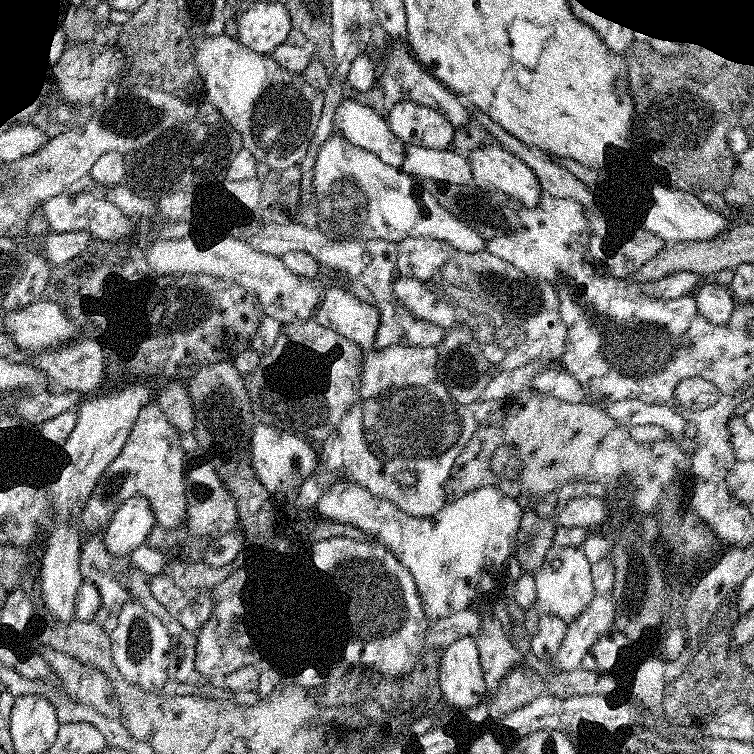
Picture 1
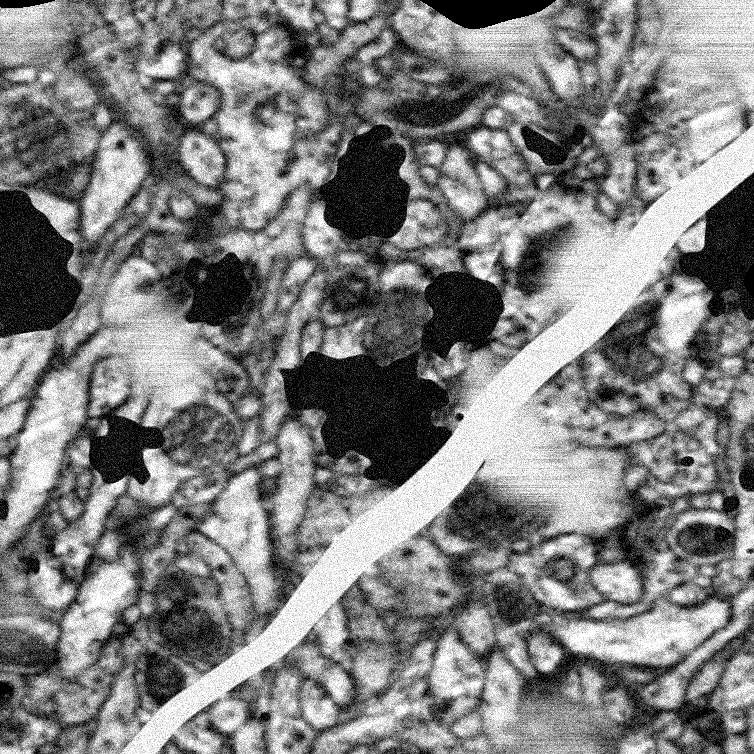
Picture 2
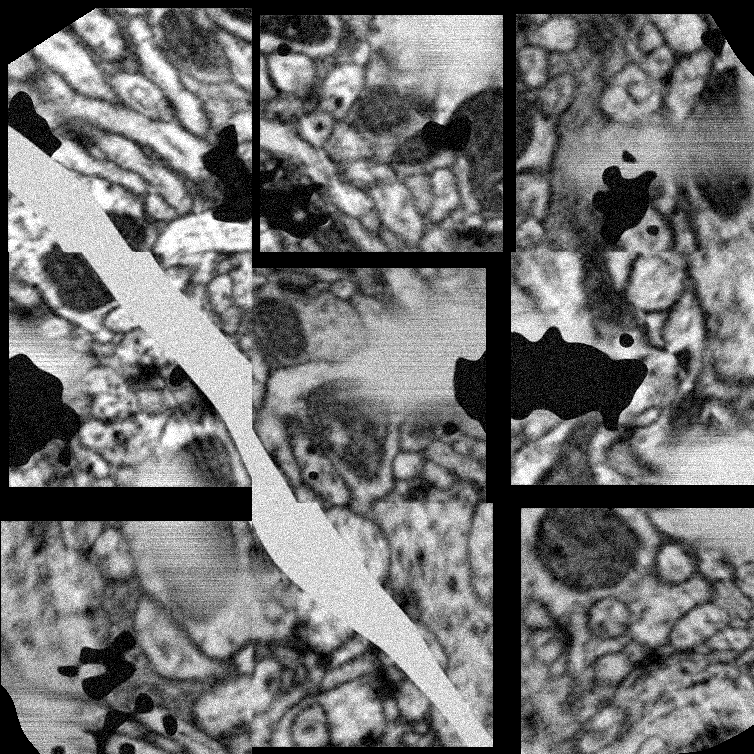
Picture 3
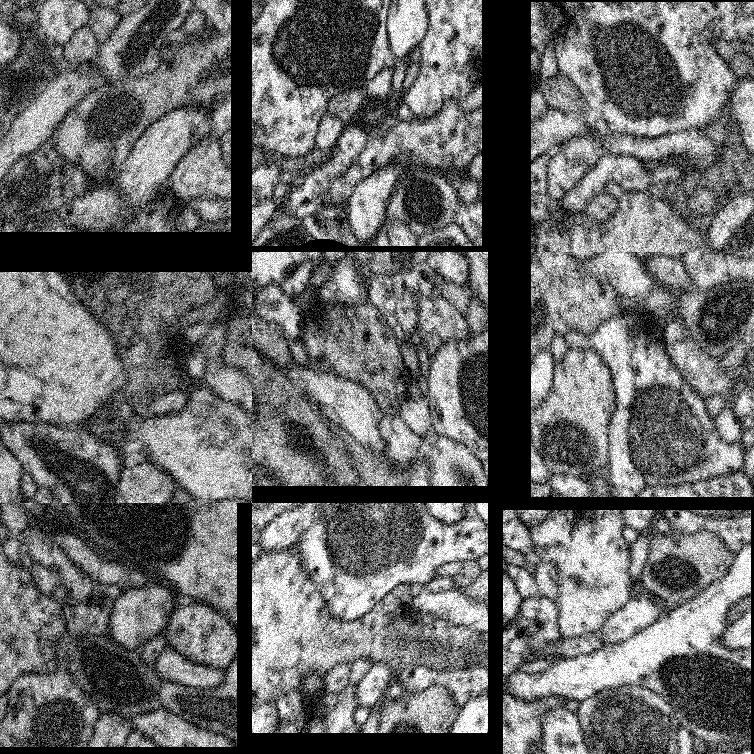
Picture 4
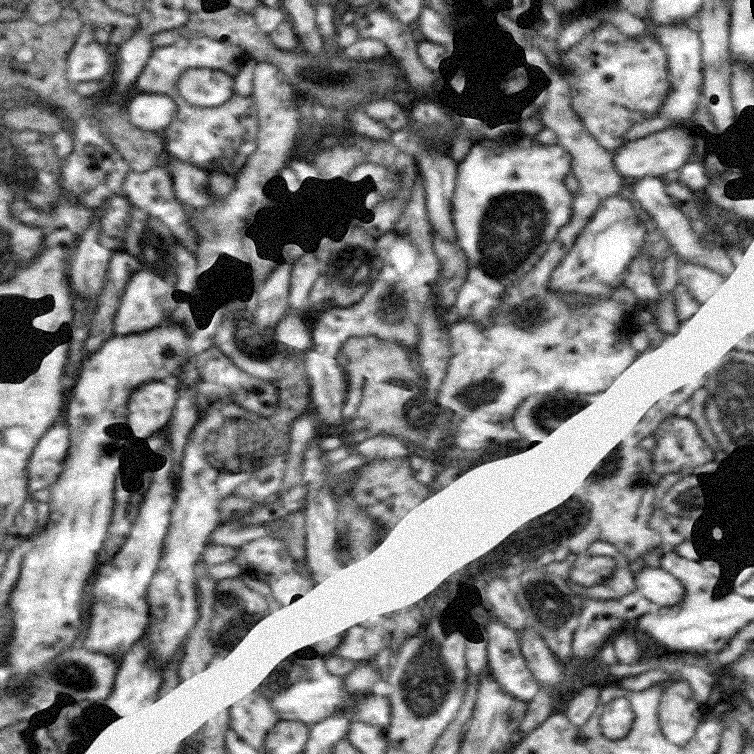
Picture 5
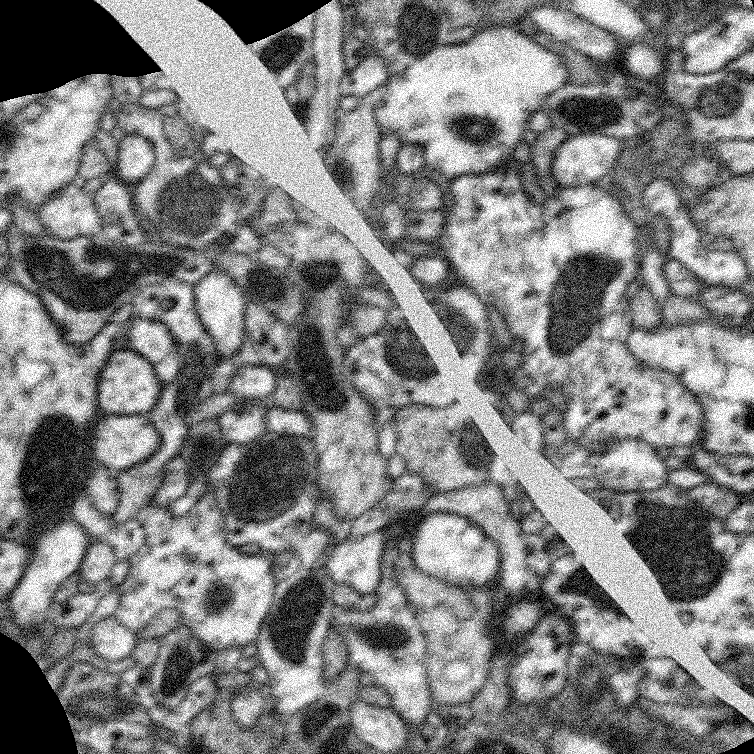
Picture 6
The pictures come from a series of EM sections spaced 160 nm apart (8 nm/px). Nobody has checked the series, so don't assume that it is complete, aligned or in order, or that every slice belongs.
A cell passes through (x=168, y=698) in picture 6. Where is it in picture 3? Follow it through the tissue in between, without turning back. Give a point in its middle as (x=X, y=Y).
(x=532, y=61)

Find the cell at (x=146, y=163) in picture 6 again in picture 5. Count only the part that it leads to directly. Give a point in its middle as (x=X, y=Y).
(x=155, y=112)

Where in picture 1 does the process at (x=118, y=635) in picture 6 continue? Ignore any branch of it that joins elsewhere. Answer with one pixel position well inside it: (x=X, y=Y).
(x=263, y=27)

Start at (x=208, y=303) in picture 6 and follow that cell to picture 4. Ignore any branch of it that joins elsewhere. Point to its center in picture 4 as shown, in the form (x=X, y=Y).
(x=169, y=733)

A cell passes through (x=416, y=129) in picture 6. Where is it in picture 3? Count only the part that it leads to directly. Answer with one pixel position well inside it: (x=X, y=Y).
(x=354, y=719)

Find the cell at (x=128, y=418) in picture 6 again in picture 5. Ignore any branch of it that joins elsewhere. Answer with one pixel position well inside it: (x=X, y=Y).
(x=151, y=405)

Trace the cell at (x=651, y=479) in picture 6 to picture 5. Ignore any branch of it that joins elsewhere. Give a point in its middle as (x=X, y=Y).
(x=662, y=589)

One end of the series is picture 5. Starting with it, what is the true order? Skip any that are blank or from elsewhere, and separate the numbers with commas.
5, 2, 1, 3, 4, 6

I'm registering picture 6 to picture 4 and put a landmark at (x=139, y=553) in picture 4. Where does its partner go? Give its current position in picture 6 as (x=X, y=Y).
(x=87, y=464)

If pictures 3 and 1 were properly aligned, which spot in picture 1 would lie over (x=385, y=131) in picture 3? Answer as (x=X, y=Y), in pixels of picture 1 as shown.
(x=170, y=180)

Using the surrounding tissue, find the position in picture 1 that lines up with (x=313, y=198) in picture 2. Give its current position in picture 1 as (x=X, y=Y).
(x=579, y=369)

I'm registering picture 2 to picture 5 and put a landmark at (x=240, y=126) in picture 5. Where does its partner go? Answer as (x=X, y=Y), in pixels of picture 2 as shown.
(x=273, y=134)

